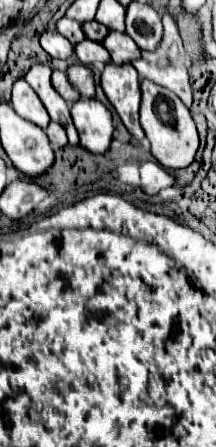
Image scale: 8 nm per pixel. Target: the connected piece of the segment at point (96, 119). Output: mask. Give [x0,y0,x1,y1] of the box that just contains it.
[71,97,113,153]

